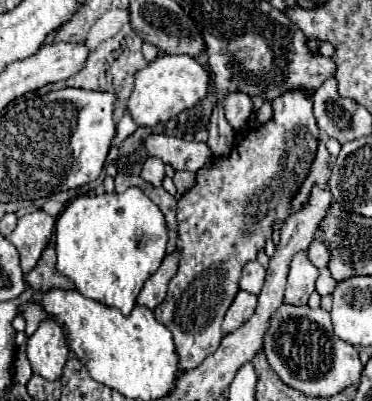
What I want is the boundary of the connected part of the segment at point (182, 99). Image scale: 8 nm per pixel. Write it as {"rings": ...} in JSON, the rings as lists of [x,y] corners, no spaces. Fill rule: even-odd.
{"rings":[[[161,55],[155,61],[151,61],[145,69],[139,69],[135,73],[127,113],[139,127],[153,129],[157,123],[167,123],[179,113],[195,107],[207,95],[207,85],[209,73],[199,65],[197,59],[187,55]]]}

